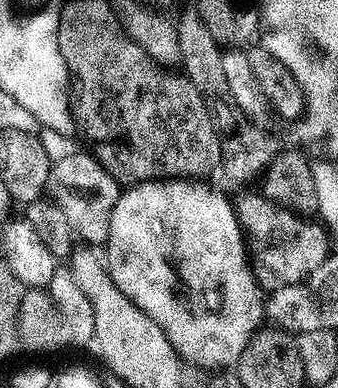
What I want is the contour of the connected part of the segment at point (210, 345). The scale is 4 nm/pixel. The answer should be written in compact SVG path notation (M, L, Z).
M150 180L144 184L132 184L126 190L120 191L119 201L111 211L109 234L105 245L105 263L107 272L113 278L117 290L121 290L121 294L125 294L125 298L129 298L138 308L145 310L145 314L149 314L149 318L153 318L153 322L157 322L157 326L161 326L161 330L165 330L165 334L169 338L173 350L179 355L180 361L192 369L227 370L230 369L227 368L230 364L231 367L238 365L245 346L251 341L252 336L260 331L261 325L264 323L265 293L259 283L255 281L255 272L251 268L249 259L249 248L245 243L239 220L235 217L234 205L229 200L226 201L217 189L210 188L207 182Z

